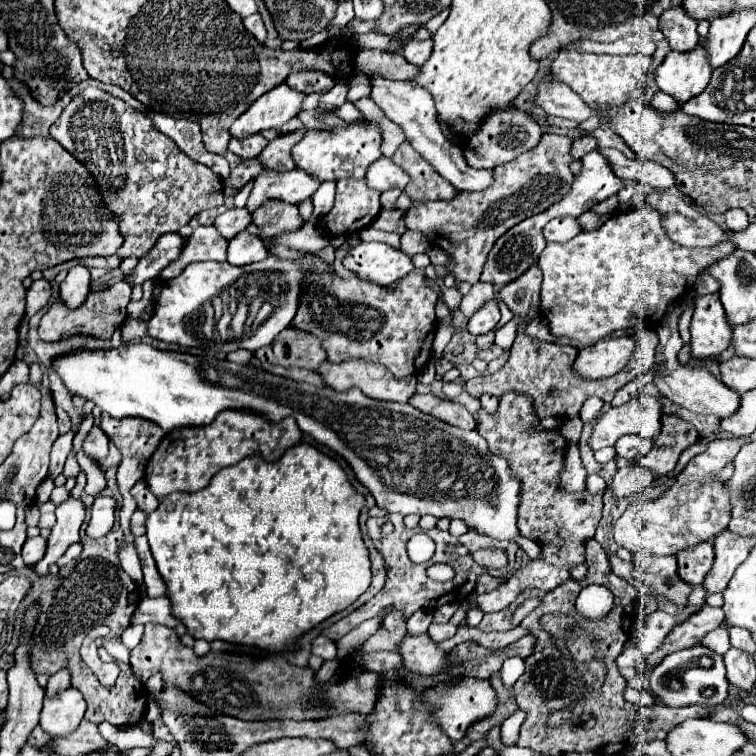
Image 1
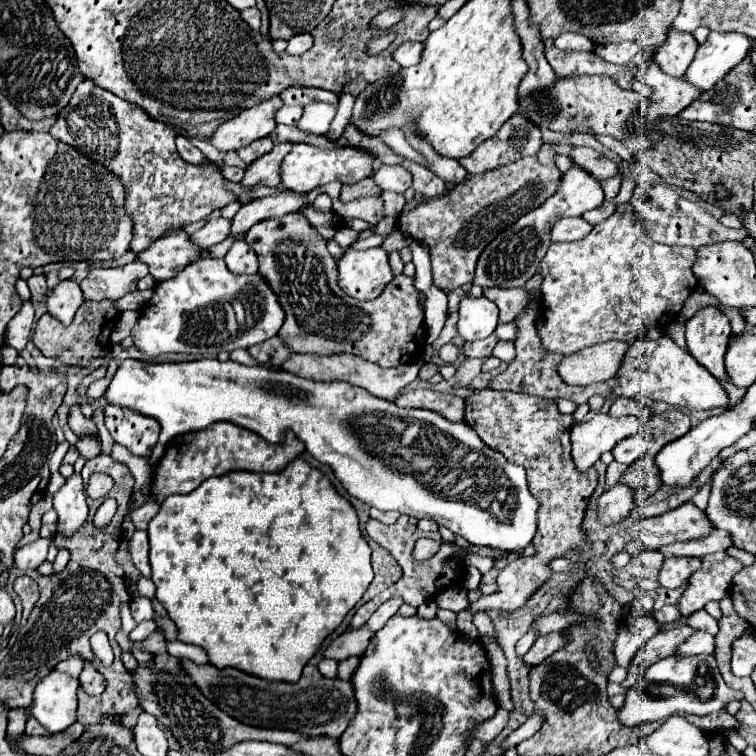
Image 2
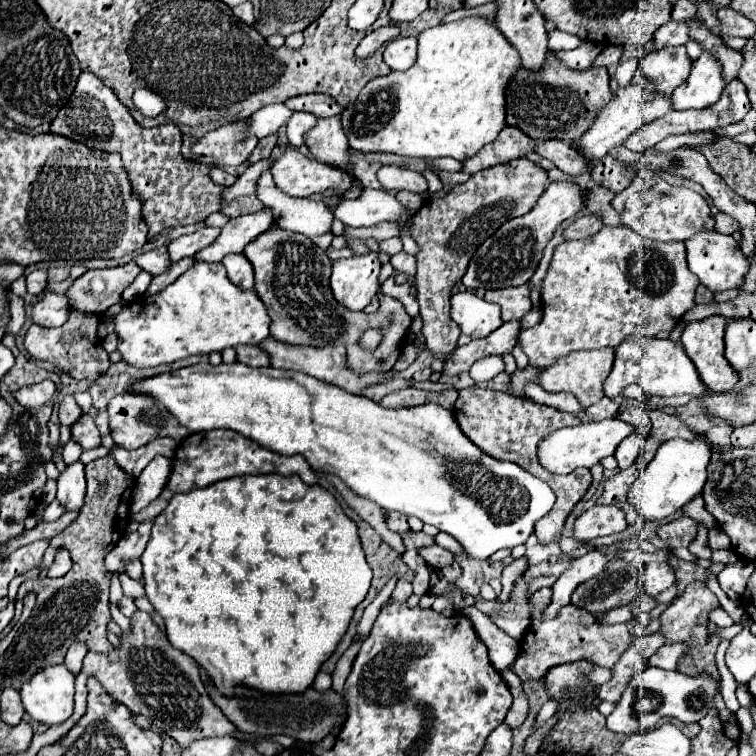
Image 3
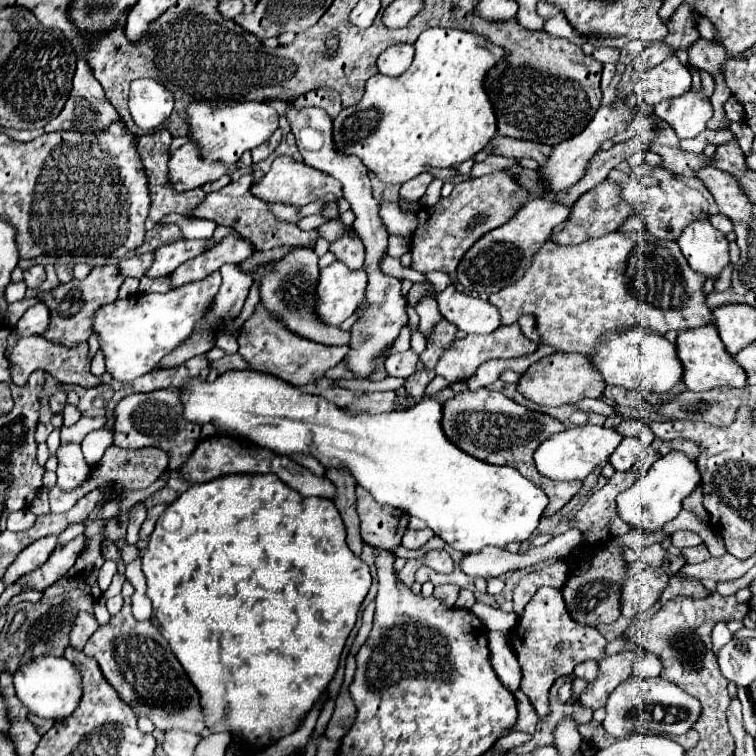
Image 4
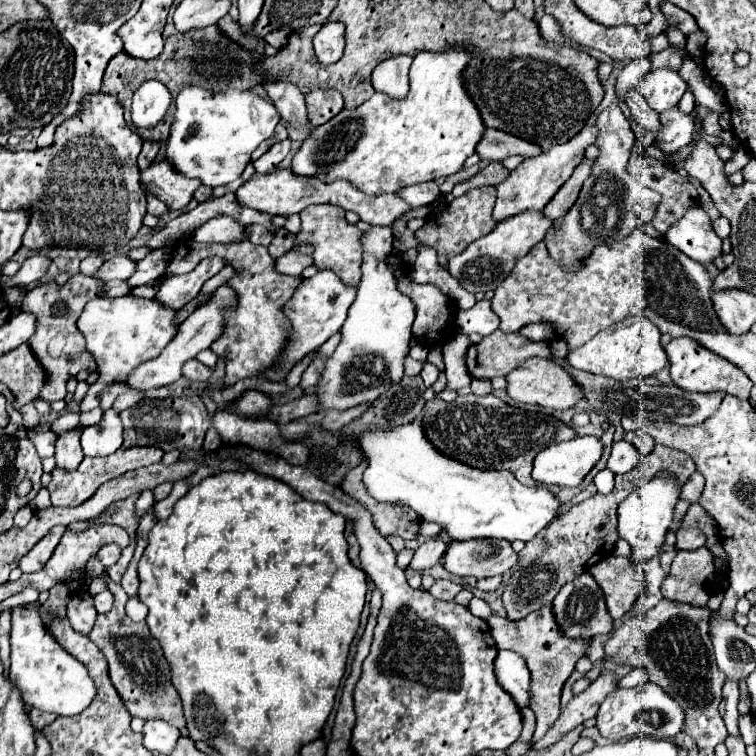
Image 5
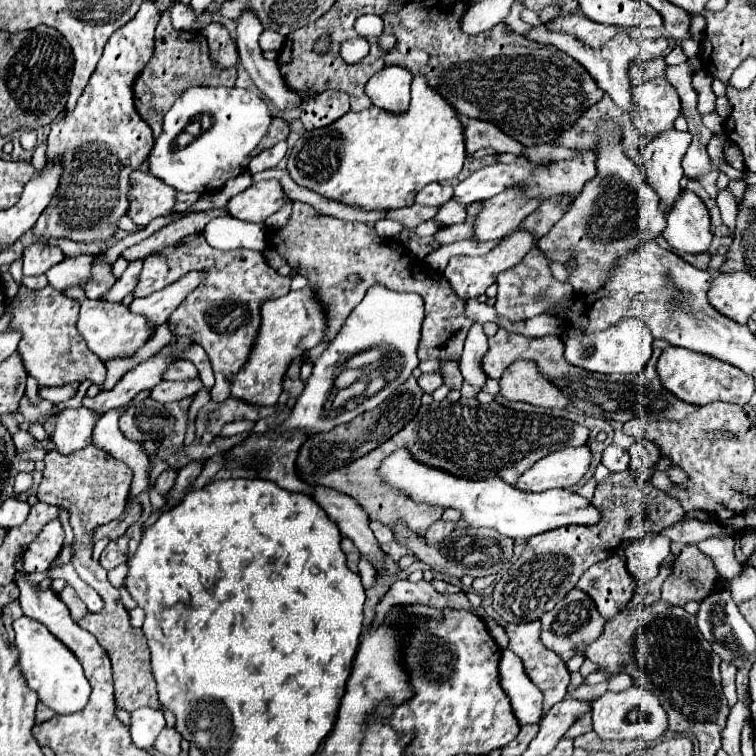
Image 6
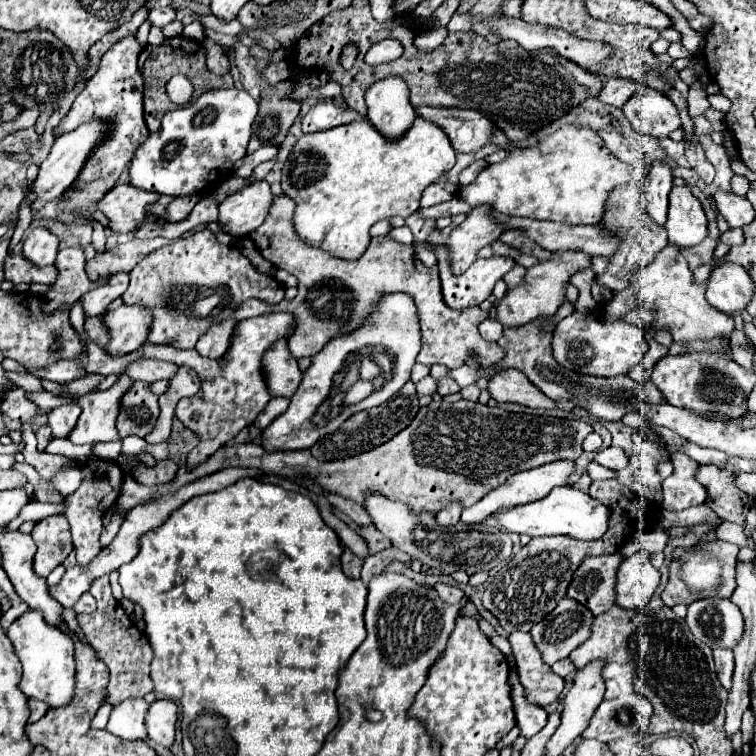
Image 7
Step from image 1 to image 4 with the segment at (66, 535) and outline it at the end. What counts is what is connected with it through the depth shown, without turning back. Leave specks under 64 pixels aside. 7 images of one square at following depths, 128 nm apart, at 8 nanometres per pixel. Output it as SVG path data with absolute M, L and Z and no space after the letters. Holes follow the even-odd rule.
M60 444L60 448L56 450L56 458L58 458L56 474L60 488L72 490L88 478L90 466L82 456L80 444Z

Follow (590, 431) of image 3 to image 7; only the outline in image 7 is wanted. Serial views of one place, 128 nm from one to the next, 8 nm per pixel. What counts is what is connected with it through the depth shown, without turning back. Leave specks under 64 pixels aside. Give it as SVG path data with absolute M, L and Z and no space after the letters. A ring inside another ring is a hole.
M558 460L558 462L544 464L544 466L526 470L526 472L518 472L518 474L510 476L502 486L494 488L494 490L488 492L484 498L480 498L474 506L464 508L464 512L462 512L462 522L466 522L466 524L480 524L480 522L488 520L490 516L494 516L496 512L500 512L500 510L504 510L504 508L514 508L514 506L522 506L522 504L536 502L536 500L548 496L552 488L564 486L564 484L568 482L568 476L570 476L572 472L574 472L574 462L572 462L572 460Z

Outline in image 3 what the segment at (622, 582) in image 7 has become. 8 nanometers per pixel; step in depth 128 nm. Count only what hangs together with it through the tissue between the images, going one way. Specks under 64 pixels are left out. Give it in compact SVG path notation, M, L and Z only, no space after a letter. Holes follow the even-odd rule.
M674 438L664 442L646 472L632 484L628 492L628 502L638 510L640 518L646 522L664 522L670 514L690 502L696 494L700 494L706 484L706 468L710 462L710 448L702 438L694 438L686 442L682 438Z

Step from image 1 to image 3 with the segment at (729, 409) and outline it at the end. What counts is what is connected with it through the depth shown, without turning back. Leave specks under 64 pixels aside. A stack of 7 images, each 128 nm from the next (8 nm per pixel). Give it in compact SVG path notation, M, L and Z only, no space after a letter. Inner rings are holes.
M640 334L628 336L614 348L614 366L604 384L606 396L618 396L628 384L640 384L646 396L680 396L688 394L692 398L700 396L700 392L708 392L704 384L700 384L698 374L694 372L692 360L686 356L680 344L670 339L644 337Z

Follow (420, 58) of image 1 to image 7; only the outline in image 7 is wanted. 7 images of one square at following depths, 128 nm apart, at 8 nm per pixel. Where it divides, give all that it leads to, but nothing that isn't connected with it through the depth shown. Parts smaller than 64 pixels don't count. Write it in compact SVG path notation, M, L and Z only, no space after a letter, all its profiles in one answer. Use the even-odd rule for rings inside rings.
M396 76L372 84L366 92L366 106L368 122L386 140L404 136L416 118L416 110L408 100L408 88L404 88L404 80L396 80Z

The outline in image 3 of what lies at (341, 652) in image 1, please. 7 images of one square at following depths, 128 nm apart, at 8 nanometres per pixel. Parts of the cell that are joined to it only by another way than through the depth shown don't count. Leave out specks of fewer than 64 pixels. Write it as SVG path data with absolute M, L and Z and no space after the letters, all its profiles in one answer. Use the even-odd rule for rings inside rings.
M400 578L398 584L396 584L396 588L394 588L394 592L392 592L392 598L406 602L410 598L410 582L404 580L404 578Z

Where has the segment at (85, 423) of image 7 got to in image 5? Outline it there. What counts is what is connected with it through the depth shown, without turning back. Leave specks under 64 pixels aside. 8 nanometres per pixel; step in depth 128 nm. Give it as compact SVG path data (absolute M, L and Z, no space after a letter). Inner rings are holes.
M222 284L210 302L206 302L204 306L196 308L188 318L186 322L178 328L176 336L168 342L168 348L164 348L160 352L160 356L152 358L152 360L146 360L144 364L136 366L124 380L124 384L128 384L130 388L134 390L150 390L150 388L160 388L160 386L168 386L168 384L174 384L178 378L180 378L180 370L182 370L182 364L190 358L196 358L198 352L210 348L210 344L220 336L222 332L222 314L224 310L232 308L236 304L236 294L232 292L232 288L228 288L226 284Z

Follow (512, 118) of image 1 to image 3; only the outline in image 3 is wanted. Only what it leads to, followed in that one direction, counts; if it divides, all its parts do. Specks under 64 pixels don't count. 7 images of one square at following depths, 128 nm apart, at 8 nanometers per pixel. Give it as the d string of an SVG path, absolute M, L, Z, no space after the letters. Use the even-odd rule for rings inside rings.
M506 126L494 142L484 146L476 156L464 160L464 172L474 174L478 170L522 158L524 154L534 150L534 144L536 144L536 140L524 136L524 132L520 132L512 126Z

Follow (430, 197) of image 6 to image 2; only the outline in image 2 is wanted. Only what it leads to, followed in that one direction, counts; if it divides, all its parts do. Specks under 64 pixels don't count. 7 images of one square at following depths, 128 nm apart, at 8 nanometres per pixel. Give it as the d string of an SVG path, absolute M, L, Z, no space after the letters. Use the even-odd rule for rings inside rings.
M382 166L372 180L378 184L380 190L392 192L406 192L412 186L412 174L402 166Z

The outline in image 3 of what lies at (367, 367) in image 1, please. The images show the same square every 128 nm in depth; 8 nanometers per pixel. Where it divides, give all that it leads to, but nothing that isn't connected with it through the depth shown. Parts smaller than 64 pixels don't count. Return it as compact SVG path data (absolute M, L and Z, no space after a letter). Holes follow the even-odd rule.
M268 336L268 338L262 340L258 346L264 348L264 352L268 354L272 368L304 372L304 374L308 374L308 376L312 376L312 378L322 380L322 382L340 386L340 388L344 388L346 392L352 392L352 394L358 394L358 392L362 392L364 388L368 388L368 386L384 380L388 374L394 374L392 370L386 372L386 374L368 374L368 376L356 376L354 372L348 372L348 368L346 368L346 349L341 344L340 346L338 344L332 344L332 346L324 346L324 348L292 346L292 344L284 344L284 342L278 342L278 340L274 340L272 336Z

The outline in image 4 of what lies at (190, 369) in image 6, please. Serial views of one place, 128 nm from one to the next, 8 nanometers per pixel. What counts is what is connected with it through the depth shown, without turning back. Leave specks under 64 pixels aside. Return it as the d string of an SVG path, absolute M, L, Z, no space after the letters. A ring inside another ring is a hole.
M230 354L230 356L224 356L224 358L216 360L216 362L208 362L208 366L216 368L218 374L224 374L226 370L242 370L246 364L240 358L240 354Z

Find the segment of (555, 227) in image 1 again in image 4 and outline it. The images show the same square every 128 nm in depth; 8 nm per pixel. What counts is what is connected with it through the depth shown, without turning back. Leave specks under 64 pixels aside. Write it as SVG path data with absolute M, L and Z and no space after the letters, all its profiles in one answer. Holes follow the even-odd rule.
M604 180L602 184L598 184L592 190L584 192L576 200L576 204L572 206L570 216L568 216L564 228L560 232L552 234L550 240L554 244L558 244L558 246L574 246L574 244L590 240L590 238L600 238L600 236L604 236L608 232L616 232L634 214L630 204L626 204L622 200L620 192L622 192L622 188L618 184L614 184L614 182L610 182L610 180Z

